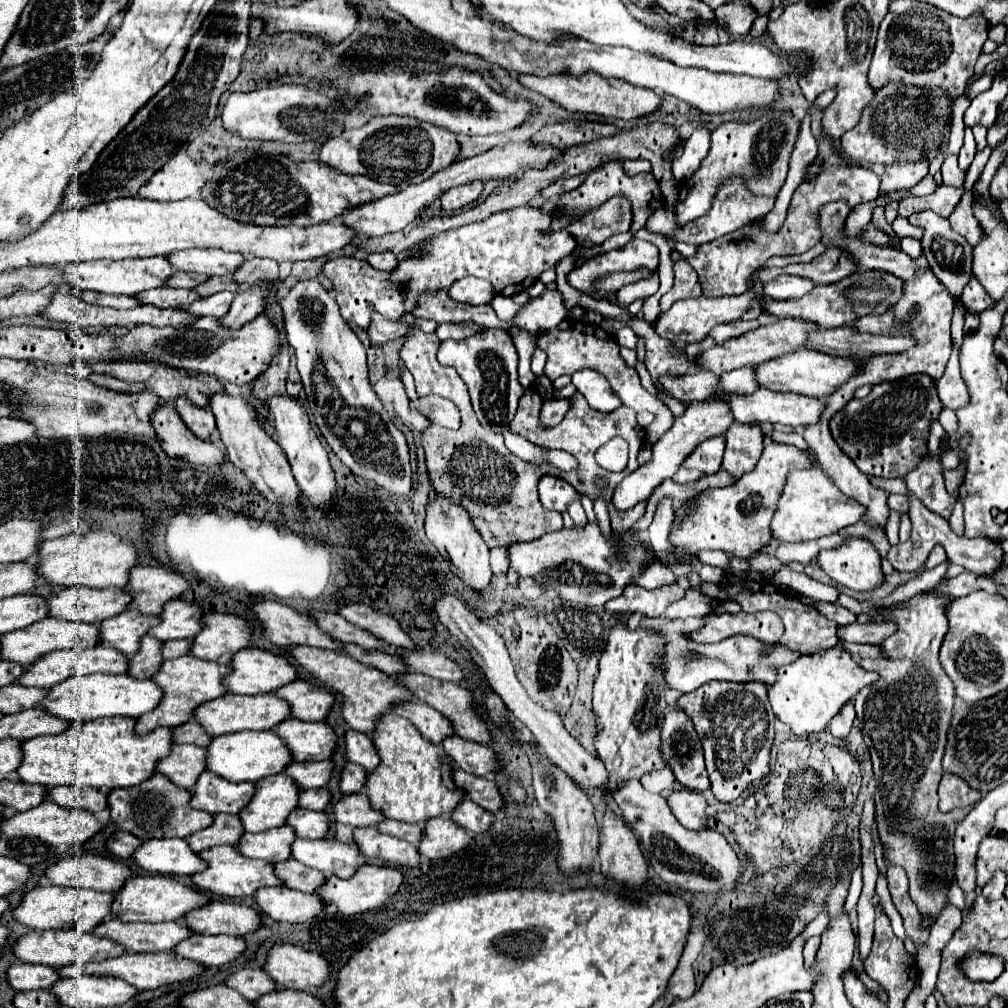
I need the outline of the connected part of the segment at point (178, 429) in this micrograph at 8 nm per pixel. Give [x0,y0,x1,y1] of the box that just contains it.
[151,401,225,467]

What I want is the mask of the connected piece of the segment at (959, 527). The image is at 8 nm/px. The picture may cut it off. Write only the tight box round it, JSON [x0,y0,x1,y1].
[949,501,963,535]

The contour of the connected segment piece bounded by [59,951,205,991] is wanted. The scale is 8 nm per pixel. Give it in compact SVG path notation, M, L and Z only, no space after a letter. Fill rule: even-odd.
M163 951L163 953L125 953L121 957L115 957L115 959L105 959L105 961L99 961L99 963L85 963L83 967L79 967L75 963L73 965L63 965L63 967L59 967L59 975L63 975L65 979L67 977L79 977L79 975L117 977L117 979L123 979L129 985L137 987L139 991L143 991L143 989L155 989L155 987L175 983L175 981L187 981L187 979L199 975L203 969L205 969L203 965L199 965L191 959L179 957L171 951Z

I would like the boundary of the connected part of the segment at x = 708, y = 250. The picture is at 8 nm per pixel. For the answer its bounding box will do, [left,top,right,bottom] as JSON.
[689,139,879,297]

